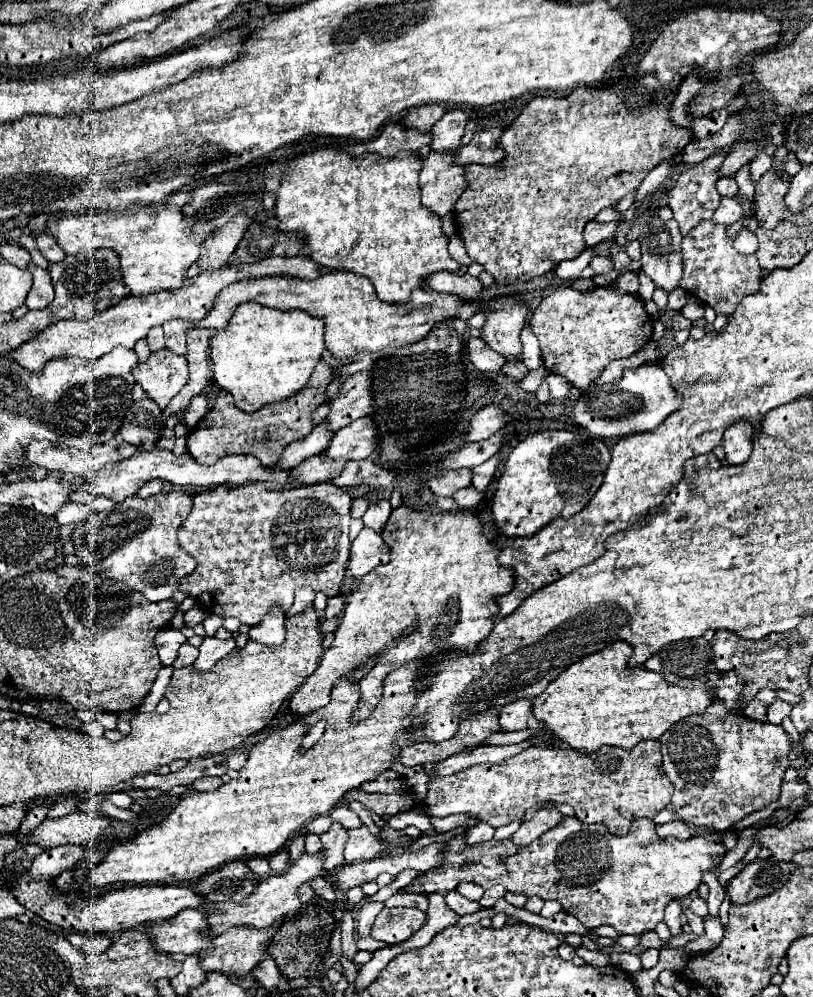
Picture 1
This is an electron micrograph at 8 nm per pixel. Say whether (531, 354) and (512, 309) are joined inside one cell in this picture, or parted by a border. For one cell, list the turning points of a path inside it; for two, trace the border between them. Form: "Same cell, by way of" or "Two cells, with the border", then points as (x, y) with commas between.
Two cells, with the border (520, 361), (521, 352), (523, 351), (520, 335), (523, 331), (523, 328), (525, 328), (527, 324)

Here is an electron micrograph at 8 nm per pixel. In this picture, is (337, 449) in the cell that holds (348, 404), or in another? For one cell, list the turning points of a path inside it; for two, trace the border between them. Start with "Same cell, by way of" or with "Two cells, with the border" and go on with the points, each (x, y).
Two cells, with the border (334, 433), (341, 430), (341, 428), (346, 428), (347, 426), (349, 426), (349, 424), (355, 422), (355, 420), (368, 416)

